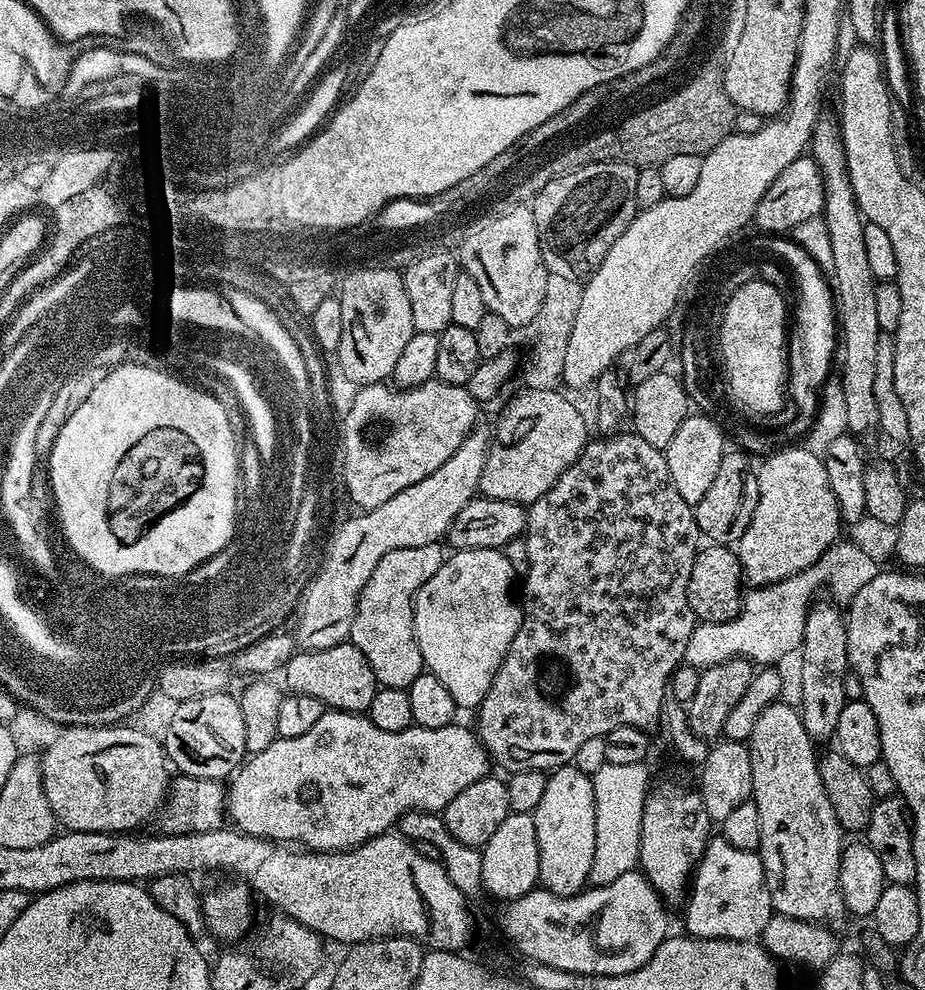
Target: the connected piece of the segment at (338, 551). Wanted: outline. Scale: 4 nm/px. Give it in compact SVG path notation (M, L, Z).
M480 426L473 428L468 433L468 437L458 446L458 450L454 450L454 454L446 458L446 462L442 462L442 466L438 466L434 474L422 478L422 482L414 482L414 486L406 486L406 490L394 494L390 502L382 502L382 506L361 511L356 514L360 516L352 516L337 526L336 533L328 544L328 553L324 556L324 565L321 566L320 573L308 585L303 585L300 593L294 639L301 649L326 650L330 646L345 643L351 637L360 591L366 586L370 574L374 574L374 566L378 566L380 559L391 548L426 546L445 539L448 527L458 514L458 510L462 510L462 506L466 506L477 495L482 478L482 466L486 466L490 447L490 439L488 440L482 428Z

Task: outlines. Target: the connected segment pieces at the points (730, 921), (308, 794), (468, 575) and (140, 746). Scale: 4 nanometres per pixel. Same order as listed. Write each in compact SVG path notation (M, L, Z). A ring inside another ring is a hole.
M723 838L713 839L705 846L704 853L701 854L700 862L696 865L695 873L691 877L690 891L687 893L687 896L688 905L684 908L684 924L688 928L685 929L687 935L697 936L700 940L756 940L762 934L766 922L770 922L770 918L774 915L770 890L768 889L768 883L764 877L764 864L760 861L759 855L750 850L738 850L734 846L727 844Z
M326 710L322 718L318 718L317 724L302 734L299 738L278 738L266 750L251 753L244 763L236 769L226 788L226 816L234 825L236 831L244 832L247 836L262 838L263 840L274 840L289 846L299 846L309 852L345 852L347 848L357 848L370 838L383 836L397 823L401 816L410 811L426 811L432 813L443 813L444 807L466 786L474 786L482 777L489 775L490 757L480 737L476 735L471 727L463 728L460 722L453 722L446 726L437 728L410 727L406 730L391 732L390 730L378 730L374 722L367 715L359 712L337 712Z
M462 548L453 551L434 578L427 580L416 592L412 613L418 650L424 659L425 669L432 672L442 686L446 686L457 709L475 710L480 707L482 698L486 698L486 690L490 690L494 682L494 674L498 674L498 666L502 666L506 658L506 650L514 634L518 634L522 608L517 597L516 600L512 597L512 579L514 573L503 551L495 548Z
M136 733L134 738L112 738L112 740L118 740L116 744L110 746L110 748L118 748L118 750L114 750L112 754L110 754L110 752L104 752L104 750L100 750L100 748L82 748L82 754L78 754L78 752L74 752L74 750L72 750L72 752L64 752L64 750L68 750L68 748L56 747L54 747L54 752L46 750L43 753L42 759L40 760L40 774L44 778L44 793L50 802L52 812L56 815L57 821L69 832L111 832L113 834L128 834L133 830L139 829L136 827L138 827L139 824L146 823L148 819L149 823L149 821L159 813L160 805L164 803L170 774L169 771L160 768L160 753L157 752L156 744L150 744L149 738L139 733Z

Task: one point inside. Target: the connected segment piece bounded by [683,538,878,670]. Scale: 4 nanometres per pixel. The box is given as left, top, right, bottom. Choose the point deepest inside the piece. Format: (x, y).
(771, 621)

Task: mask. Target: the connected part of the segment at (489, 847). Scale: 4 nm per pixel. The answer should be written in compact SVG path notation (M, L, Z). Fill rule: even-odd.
M509 812L508 817L490 834L483 849L481 866L484 879L483 891L489 896L497 896L500 902L518 899L520 895L537 887L540 879L538 870L538 842L531 815L527 812Z

